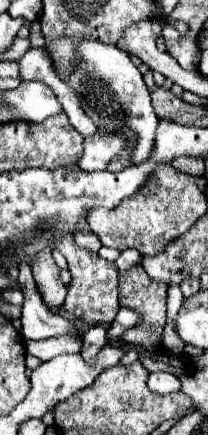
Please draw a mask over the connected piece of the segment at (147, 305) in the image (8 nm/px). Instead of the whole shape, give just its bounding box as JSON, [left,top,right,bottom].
[119,266,167,354]

